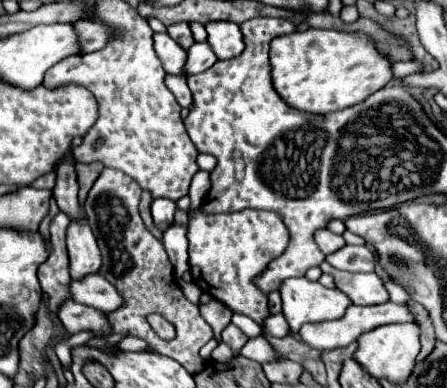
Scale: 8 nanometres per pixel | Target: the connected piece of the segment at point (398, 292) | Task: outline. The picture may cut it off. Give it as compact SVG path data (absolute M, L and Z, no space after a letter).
M387 281L385 285L387 285L387 291L389 291L391 301L395 301L395 303L407 303L411 299L409 291L399 281Z

